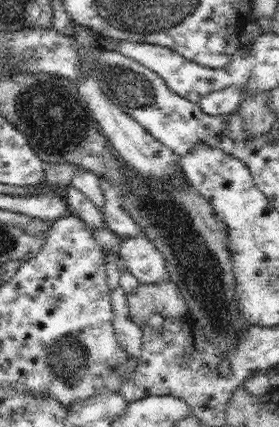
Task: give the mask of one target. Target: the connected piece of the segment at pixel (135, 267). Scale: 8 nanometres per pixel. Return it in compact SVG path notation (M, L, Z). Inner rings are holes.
M147 236L122 238L119 256L122 265L138 280L138 283L170 280L165 257Z

